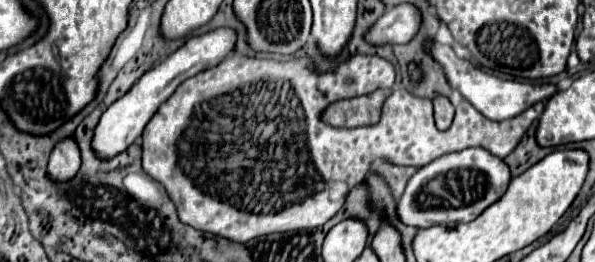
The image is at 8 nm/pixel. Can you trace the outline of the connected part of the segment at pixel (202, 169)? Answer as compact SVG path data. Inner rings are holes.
M354 54L346 62L338 64L336 70L328 70L322 74L316 72L316 66L310 58L292 58L280 62L274 58L228 56L220 64L184 80L152 116L152 120L142 132L142 166L148 176L158 180L166 188L184 224L244 244L270 232L316 228L328 222L344 204L344 196L328 196L332 184L344 182L348 184L348 188L362 184L372 162L378 158L398 166L422 168L444 154L460 152L470 146L480 146L498 158L506 158L516 148L528 126L544 110L544 104L538 102L510 120L494 122L474 110L470 102L462 100L456 106L452 126L442 132L434 124L432 100L412 96L408 90L394 90L392 96L384 102L382 122L374 126L334 128L322 122L322 112L332 102L370 94L378 88L384 88L384 76L392 78L392 74L384 74L384 68L394 66L378 54Z

